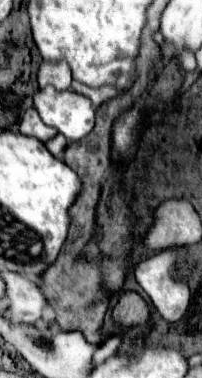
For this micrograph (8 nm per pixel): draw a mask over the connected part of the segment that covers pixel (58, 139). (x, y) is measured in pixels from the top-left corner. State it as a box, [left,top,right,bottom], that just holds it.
[46,133,68,157]

